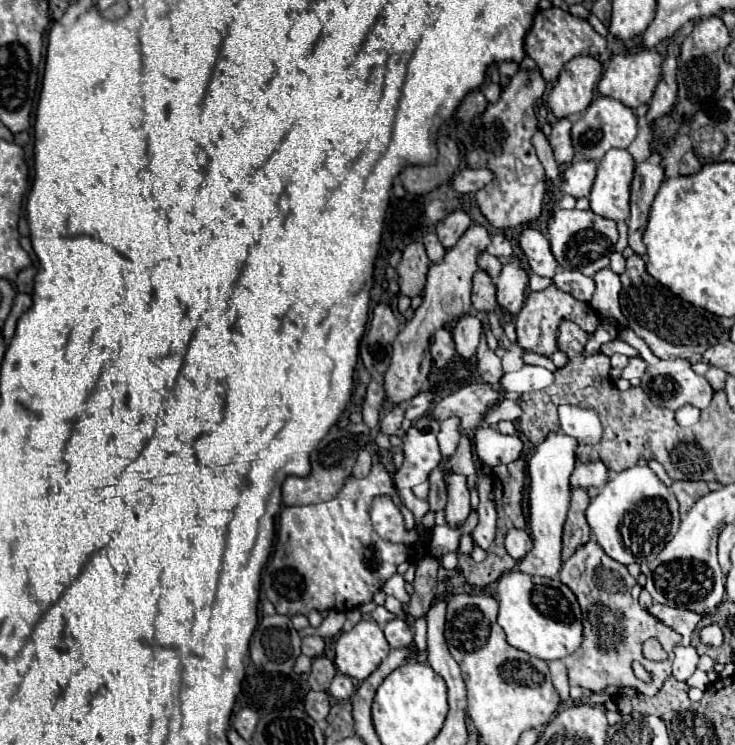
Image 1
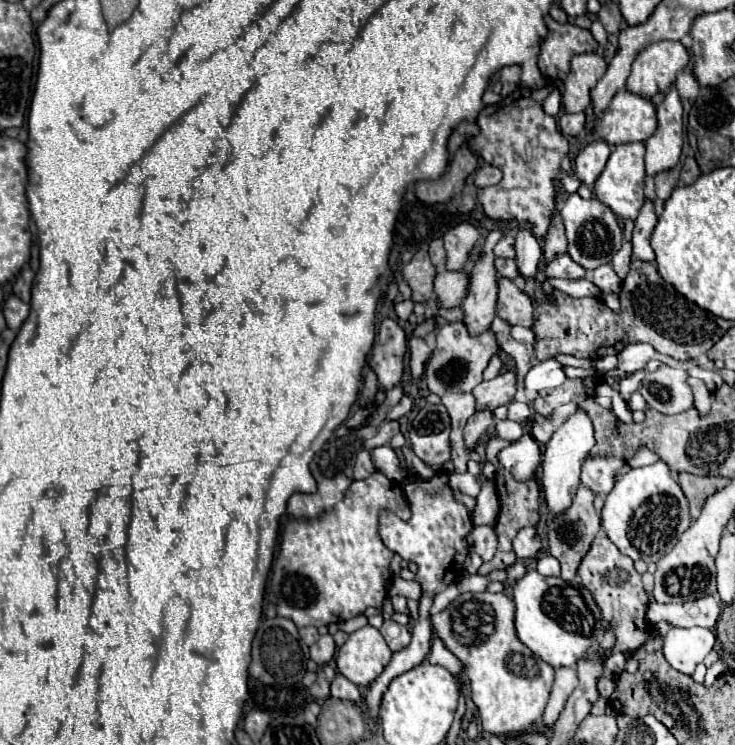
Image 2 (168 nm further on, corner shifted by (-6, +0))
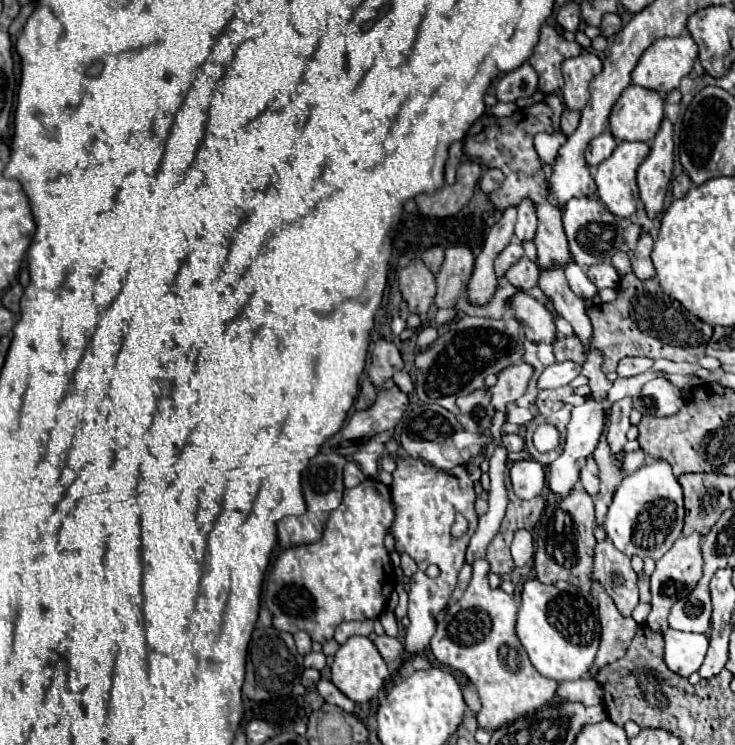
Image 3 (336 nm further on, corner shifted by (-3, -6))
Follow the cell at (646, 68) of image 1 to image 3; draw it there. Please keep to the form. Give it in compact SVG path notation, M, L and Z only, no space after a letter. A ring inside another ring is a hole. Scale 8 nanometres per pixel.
M689 33L679 35L679 37L663 37L663 39L657 39L643 53L643 57L639 59L637 67L631 73L631 79L633 79L635 85L653 89L653 91L657 91L659 95L665 97L669 91L679 87L683 77L687 77L691 73L695 59L697 59L697 43L693 41L693 37Z

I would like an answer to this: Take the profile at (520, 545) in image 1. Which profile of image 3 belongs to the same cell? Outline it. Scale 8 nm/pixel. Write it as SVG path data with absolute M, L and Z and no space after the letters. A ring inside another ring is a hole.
M519 529L515 533L515 539L511 543L511 555L517 567L523 567L527 561L533 559L535 553L535 545L533 545L533 537L527 529Z

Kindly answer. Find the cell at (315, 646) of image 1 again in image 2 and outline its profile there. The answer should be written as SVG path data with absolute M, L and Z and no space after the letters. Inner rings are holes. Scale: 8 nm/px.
M322 635L322 637L310 647L310 657L312 657L312 661L316 661L318 665L326 665L326 663L334 657L334 651L336 651L336 645L334 645L332 635Z

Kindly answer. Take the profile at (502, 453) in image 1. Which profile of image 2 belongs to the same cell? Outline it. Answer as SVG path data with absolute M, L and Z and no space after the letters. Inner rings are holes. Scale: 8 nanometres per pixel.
M524 433L518 441L510 443L498 453L498 461L506 467L518 481L528 481L536 477L536 469L542 461L540 447L532 439L532 435Z

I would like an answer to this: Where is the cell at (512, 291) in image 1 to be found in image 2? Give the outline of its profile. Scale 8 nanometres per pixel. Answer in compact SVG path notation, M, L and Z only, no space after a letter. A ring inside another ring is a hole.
M522 227L516 235L516 265L524 281L536 279L538 265L542 259L542 249L528 227Z

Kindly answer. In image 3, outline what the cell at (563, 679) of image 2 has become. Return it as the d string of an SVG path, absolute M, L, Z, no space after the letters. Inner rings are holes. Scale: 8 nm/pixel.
M579 679L559 683L557 695L567 701L584 705L599 705L603 702L603 687L595 679Z

